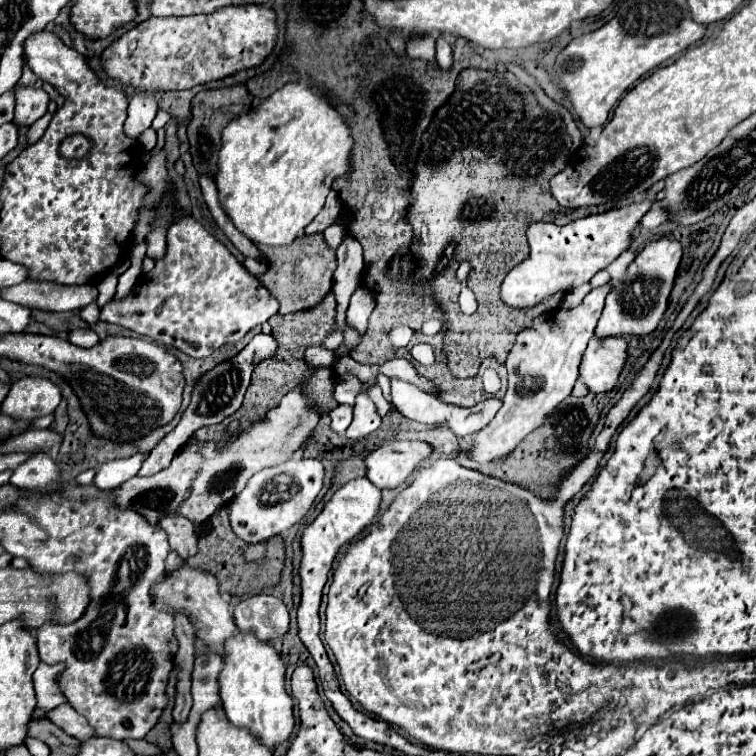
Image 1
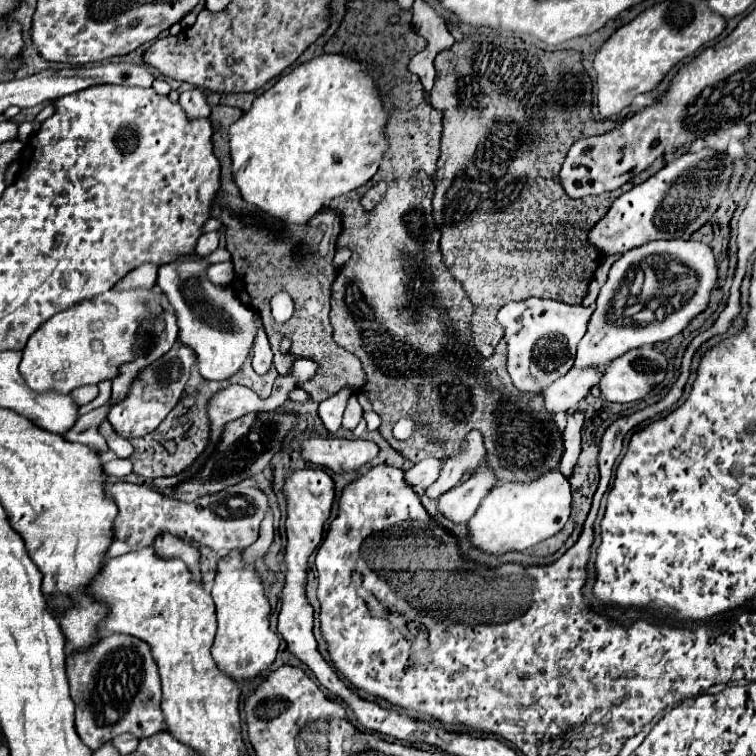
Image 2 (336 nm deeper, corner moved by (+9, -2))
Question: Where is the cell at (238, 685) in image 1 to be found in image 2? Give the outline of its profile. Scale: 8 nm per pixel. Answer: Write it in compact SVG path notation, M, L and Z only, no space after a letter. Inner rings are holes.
M231 551L217 565L213 601L217 607L217 635L213 641L213 659L223 673L235 683L247 683L267 671L275 663L279 649L279 637L269 627L269 601L263 591L263 583L253 567L243 565L237 551Z

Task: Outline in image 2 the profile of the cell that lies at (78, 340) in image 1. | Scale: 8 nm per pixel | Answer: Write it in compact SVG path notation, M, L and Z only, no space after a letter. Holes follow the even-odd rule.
M83 385L75 391L71 391L69 395L77 405L87 405L89 401L93 401L97 397L97 385Z

